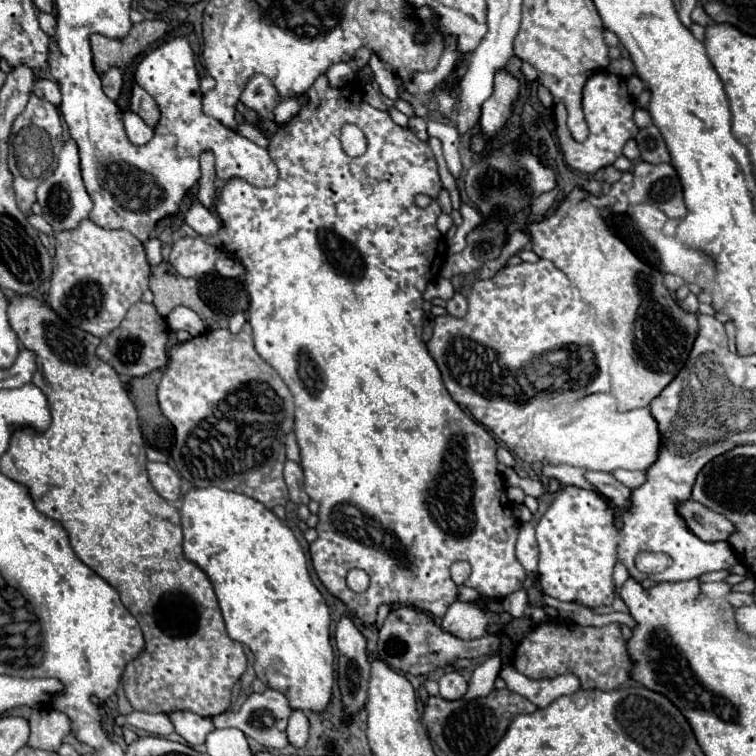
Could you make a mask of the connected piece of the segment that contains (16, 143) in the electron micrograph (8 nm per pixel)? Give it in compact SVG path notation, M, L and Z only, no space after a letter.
M31 95L25 111L15 119L13 131L9 137L9 169L15 175L15 193L17 193L17 205L25 215L31 215L31 207L37 201L35 199L35 189L37 185L47 179L59 157L59 147L61 147L61 119L55 109L55 105L39 99L37 95Z

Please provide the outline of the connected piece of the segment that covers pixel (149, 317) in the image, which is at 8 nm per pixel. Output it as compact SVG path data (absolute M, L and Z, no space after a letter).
M139 301L129 309L119 329L113 329L113 333L101 341L101 345L97 347L97 355L105 363L109 363L119 375L143 377L167 365L167 337L169 337L167 323L157 313L155 305Z

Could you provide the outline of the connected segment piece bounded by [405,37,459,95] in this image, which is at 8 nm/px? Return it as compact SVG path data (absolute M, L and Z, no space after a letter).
M447 37L445 39L445 51L441 55L439 65L429 71L429 73L417 73L411 81L405 81L405 87L411 95L423 95L423 93L433 93L437 85L453 71L453 65L457 61L457 37Z

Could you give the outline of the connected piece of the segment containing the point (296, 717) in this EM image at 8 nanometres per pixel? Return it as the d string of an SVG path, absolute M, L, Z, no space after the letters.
M291 711L289 725L287 725L289 743L295 747L305 747L309 737L309 719L303 711Z

